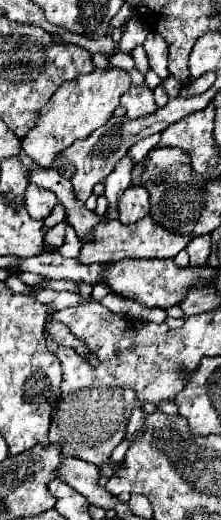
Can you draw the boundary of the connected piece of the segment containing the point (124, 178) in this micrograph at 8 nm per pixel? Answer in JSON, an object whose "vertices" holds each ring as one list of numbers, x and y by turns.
{"vertices":[[125,155,115,169,105,177,105,197,107,197,107,211,109,209,117,209,119,203,119,195,123,195,123,191,131,185,131,169,133,169,133,161]]}

